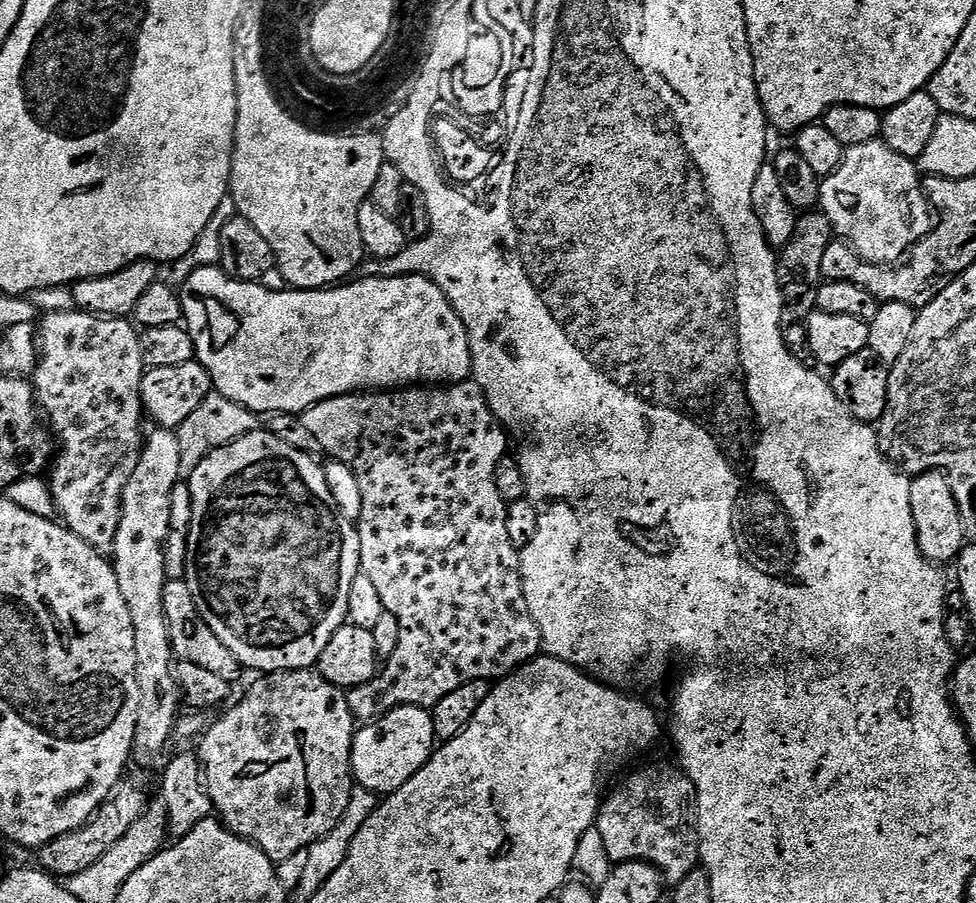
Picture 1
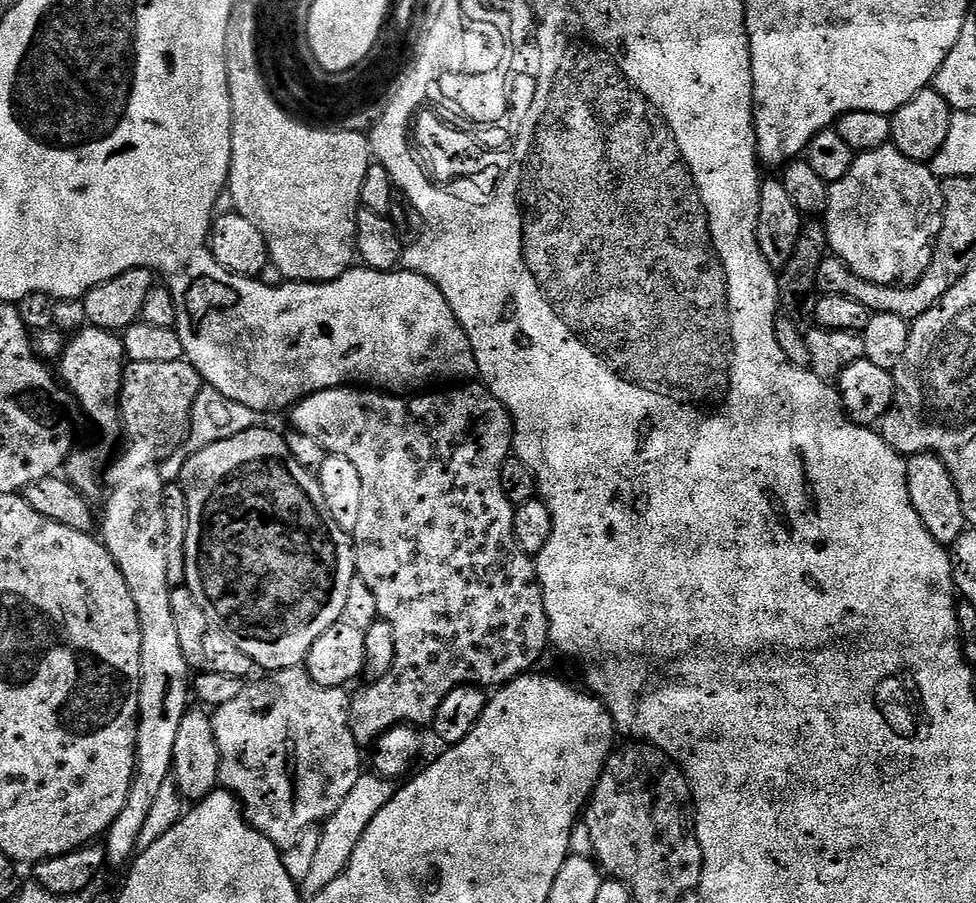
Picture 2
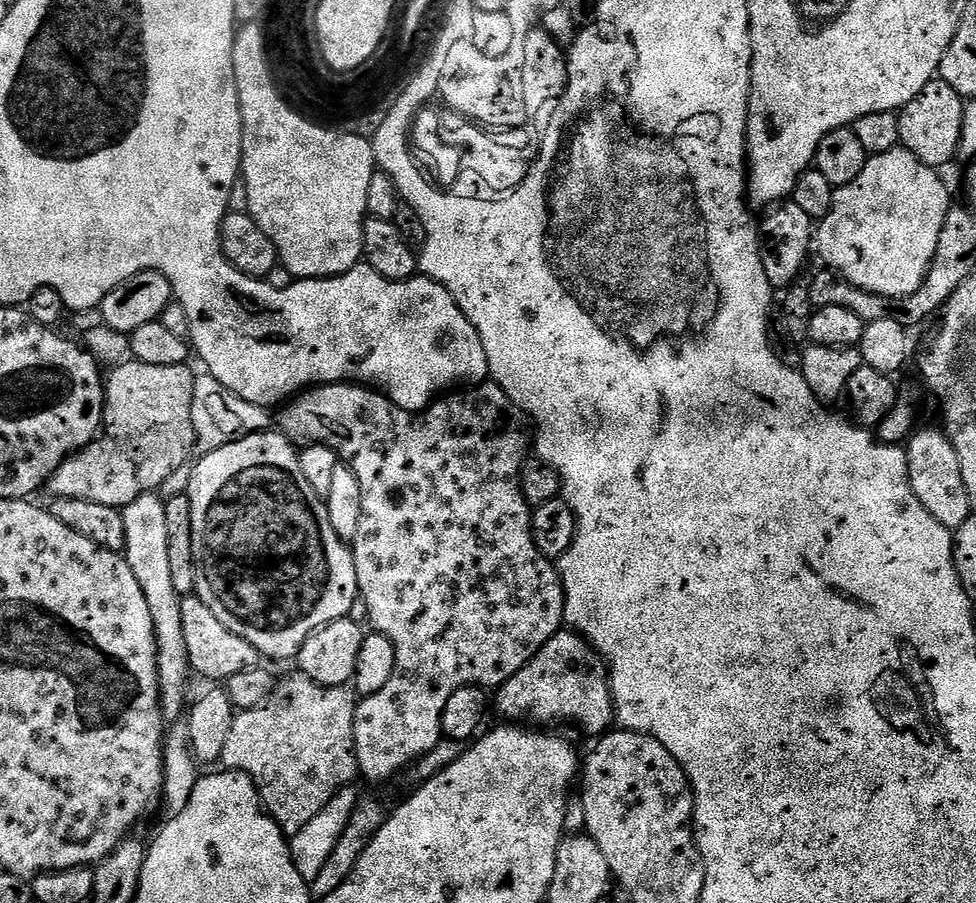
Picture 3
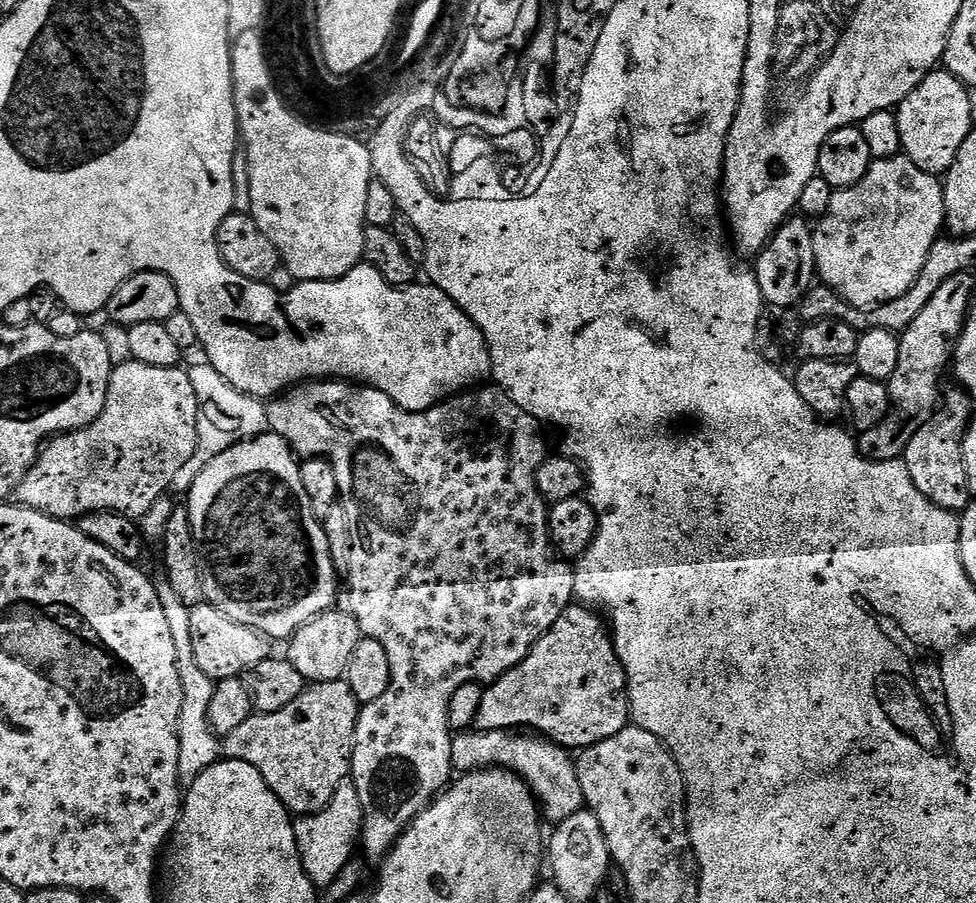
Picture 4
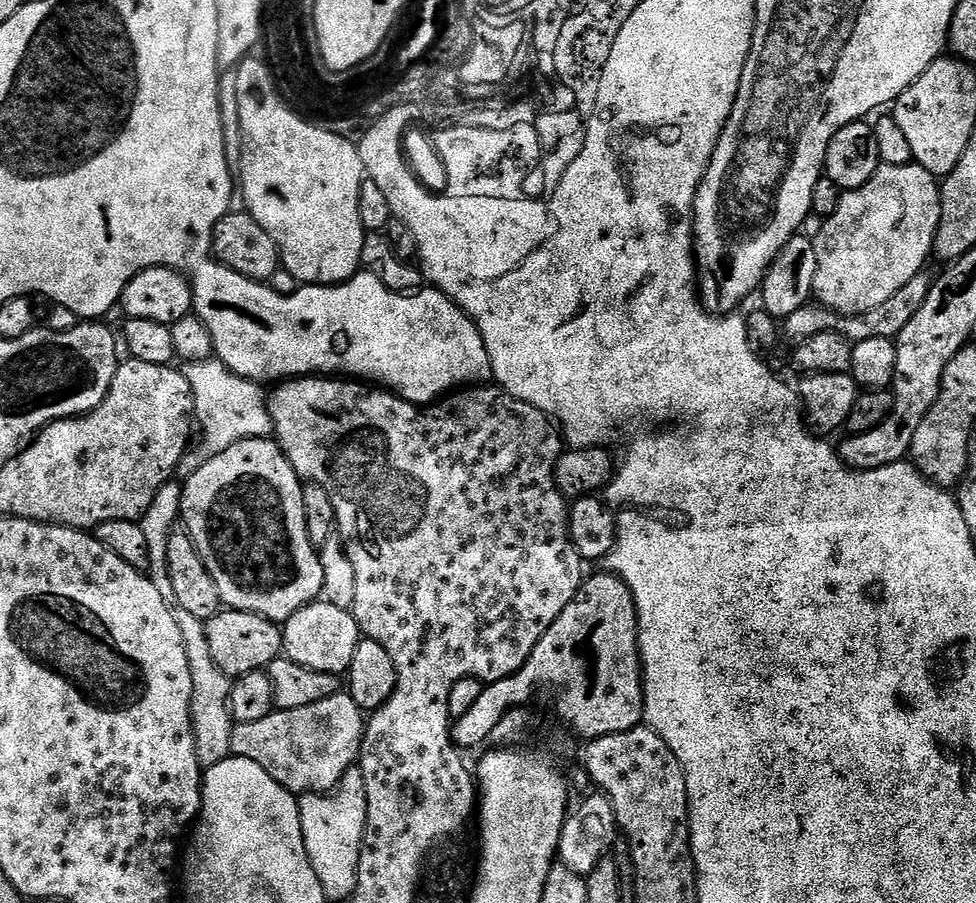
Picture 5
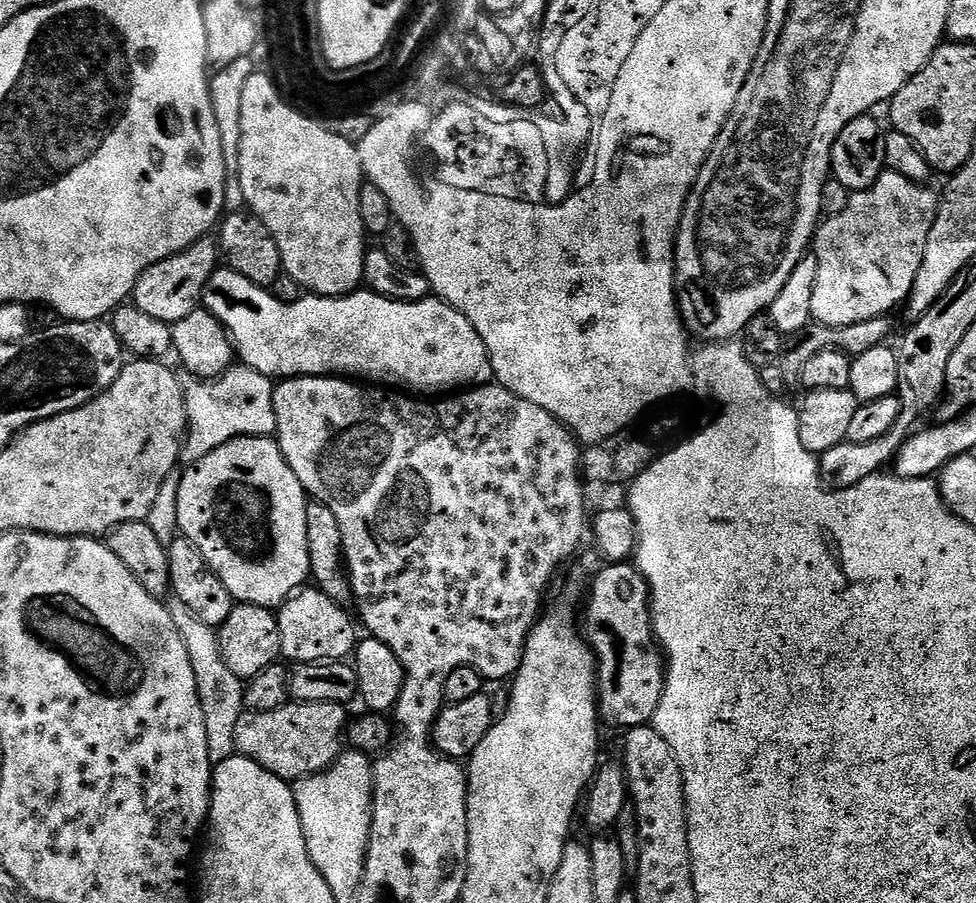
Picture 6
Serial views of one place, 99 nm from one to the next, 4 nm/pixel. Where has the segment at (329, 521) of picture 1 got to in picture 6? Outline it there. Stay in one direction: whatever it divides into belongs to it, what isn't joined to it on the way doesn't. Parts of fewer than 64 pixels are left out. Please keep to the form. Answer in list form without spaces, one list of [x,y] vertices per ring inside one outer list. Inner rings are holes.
[[[237,436],[183,473],[178,487],[178,532],[202,554],[210,570],[222,578],[222,586],[230,590],[233,601],[276,610],[289,596],[305,587],[312,575],[310,550],[306,546],[309,503],[310,497],[302,482],[290,470],[280,445],[272,436]]]

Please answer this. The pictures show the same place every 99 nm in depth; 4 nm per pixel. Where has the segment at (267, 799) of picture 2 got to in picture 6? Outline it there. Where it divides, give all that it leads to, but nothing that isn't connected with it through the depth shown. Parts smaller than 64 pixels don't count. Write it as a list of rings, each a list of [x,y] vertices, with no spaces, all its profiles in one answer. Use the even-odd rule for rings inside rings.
[[[289,702],[269,712],[245,711],[234,726],[234,742],[239,755],[258,762],[270,774],[289,782],[305,780],[331,766],[341,755],[340,740],[345,739],[350,723],[349,709],[334,702]]]

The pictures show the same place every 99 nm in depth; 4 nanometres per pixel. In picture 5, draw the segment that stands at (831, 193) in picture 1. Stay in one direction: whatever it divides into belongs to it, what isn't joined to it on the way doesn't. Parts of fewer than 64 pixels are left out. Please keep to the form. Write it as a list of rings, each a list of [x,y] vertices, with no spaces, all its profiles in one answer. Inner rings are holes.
[[[915,162],[906,166],[881,164],[880,169],[870,178],[870,182],[866,182],[860,188],[849,188],[841,195],[836,213],[827,217],[821,223],[824,225],[821,226],[820,233],[815,233],[814,243],[816,245],[816,257],[818,258],[818,274],[814,274],[814,286],[812,287],[815,303],[823,304],[825,308],[847,316],[862,314],[866,310],[874,310],[874,306],[882,306],[882,302],[886,302],[886,298],[891,298],[892,295],[898,294],[898,290],[902,290],[902,286],[906,286],[906,282],[910,282],[910,278],[914,278],[919,272],[925,271],[927,264],[924,263],[927,262],[928,256],[930,260],[930,257],[933,255],[932,247],[936,241],[939,221],[940,184],[937,177],[930,174],[930,170],[926,170],[921,164]]]

